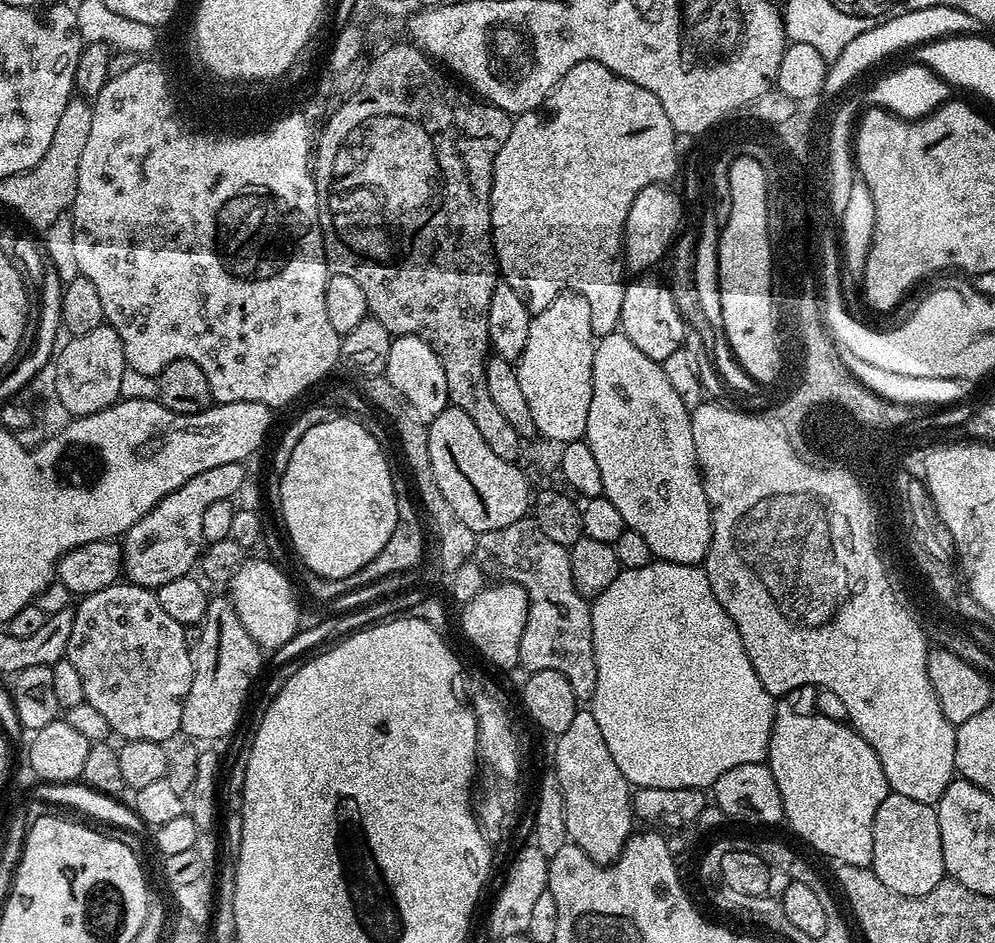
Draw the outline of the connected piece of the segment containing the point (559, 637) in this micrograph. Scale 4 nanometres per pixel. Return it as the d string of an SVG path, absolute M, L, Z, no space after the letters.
M527 519L502 526L502 530L490 530L476 537L474 559L489 577L500 582L521 584L528 595L528 618L526 630L522 630L519 667L525 673L538 670L558 670L570 682L577 701L591 701L598 686L598 666L594 658L594 638L592 637L592 610L589 601L574 586L574 574L568 557L569 549L563 544L546 538L535 522Z

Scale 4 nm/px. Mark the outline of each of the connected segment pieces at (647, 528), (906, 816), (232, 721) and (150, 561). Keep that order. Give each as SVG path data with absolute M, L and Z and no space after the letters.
M619 330L596 340L590 418L586 418L584 436L590 450L594 450L598 470L602 470L604 496L614 502L614 507L622 514L625 528L634 530L634 534L650 545L655 559L703 565L712 541L712 511L696 457L692 413L682 406L682 398L678 398L674 386L670 386L663 363L646 358L646 354Z
M892 792L874 814L874 858L872 872L878 879L903 896L930 894L946 879L942 834L938 830L935 807Z
M213 595L208 602L201 630L201 641L194 649L190 694L184 700L182 732L186 737L197 736L200 740L220 740L236 728L248 691L260 672L260 645L246 634L246 626L238 618L231 599L227 595Z
M239 463L213 466L210 470L202 470L202 474L194 474L194 478L190 478L190 482L186 482L182 486L178 486L178 490L166 494L166 498L159 500L147 514L138 518L138 522L134 522L134 526L130 526L130 530L125 532L122 537L123 575L131 583L153 590L166 586L166 582L171 582L174 578L189 575L197 567L202 549L206 544L202 538L202 514L214 502L233 499L235 492L245 482L244 467L243 463Z

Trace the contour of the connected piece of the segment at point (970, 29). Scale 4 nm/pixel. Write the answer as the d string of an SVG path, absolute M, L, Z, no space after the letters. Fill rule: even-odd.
M912 8L907 11L893 20L884 20L881 24L873 23L862 34L858 34L858 38L854 38L854 42L850 42L850 46L846 46L842 54L829 63L828 84L835 85L848 81L853 72L858 72L860 68L871 64L879 64L892 51L912 47L924 41L925 37L939 40L950 36L967 36L975 33L978 28L978 21L970 18L970 14L962 14L953 8Z

